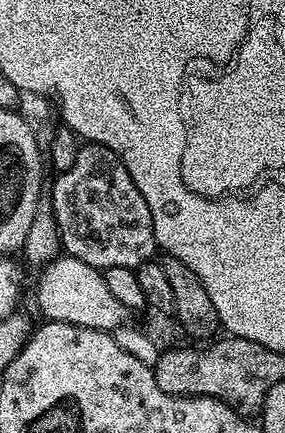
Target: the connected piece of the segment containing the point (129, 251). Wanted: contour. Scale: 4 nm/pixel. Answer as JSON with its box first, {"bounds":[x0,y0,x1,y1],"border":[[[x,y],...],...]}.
{"bounds":[49,142,157,271],"border":[[[95,142],[80,144],[73,167],[58,174],[54,179],[56,181],[49,194],[49,200],[58,225],[60,246],[66,256],[79,259],[100,271],[109,267],[136,269],[154,258],[152,255],[156,253],[157,246],[152,212],[149,211],[149,205],[141,191],[137,190],[128,169],[111,148]]]}

